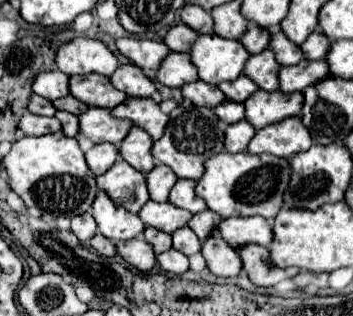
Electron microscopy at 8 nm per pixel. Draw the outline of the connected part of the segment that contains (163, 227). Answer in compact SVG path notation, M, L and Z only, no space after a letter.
M147 201L143 205L143 209L139 211L139 217L145 225L149 227L155 227L157 231L163 231L163 233L173 233L177 231L179 227L185 227L191 219L191 213L189 211L183 211L183 209L177 209L175 205L171 203L155 203L155 201Z

